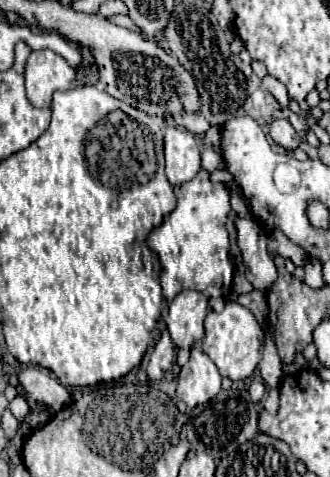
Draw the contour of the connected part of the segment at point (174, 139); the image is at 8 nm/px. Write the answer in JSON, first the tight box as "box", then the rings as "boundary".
{"box":[164,127,200,185],"boundary":[[[168,127],[164,133],[166,177],[172,185],[190,181],[200,171],[200,147],[186,129]]]}

